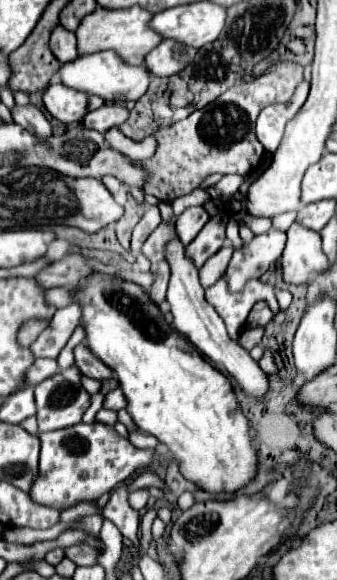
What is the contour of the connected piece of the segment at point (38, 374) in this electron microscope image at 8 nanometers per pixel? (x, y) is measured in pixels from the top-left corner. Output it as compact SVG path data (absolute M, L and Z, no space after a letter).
M35 359L35 363L33 363L33 367L27 371L29 375L27 375L27 383L31 385L37 385L37 383L41 383L43 379L47 379L49 375L53 375L53 373L57 373L59 371L59 367L57 367L57 361L53 361L53 359Z

